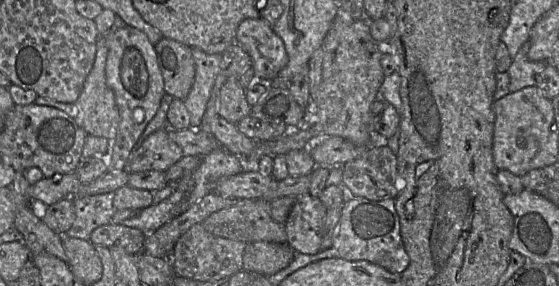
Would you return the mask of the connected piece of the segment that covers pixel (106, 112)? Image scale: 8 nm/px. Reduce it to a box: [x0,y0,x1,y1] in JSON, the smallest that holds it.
[74,33,119,142]

